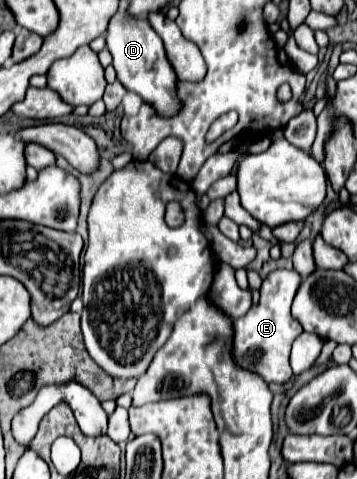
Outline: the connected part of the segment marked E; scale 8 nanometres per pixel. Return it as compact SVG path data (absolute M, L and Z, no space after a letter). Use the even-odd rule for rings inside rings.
M276 269L262 281L260 303L254 305L244 317L234 321L234 359L244 369L250 369L266 383L286 383L292 377L290 347L294 339L304 331L296 317L290 313L296 291L302 285L302 277L296 271Z

